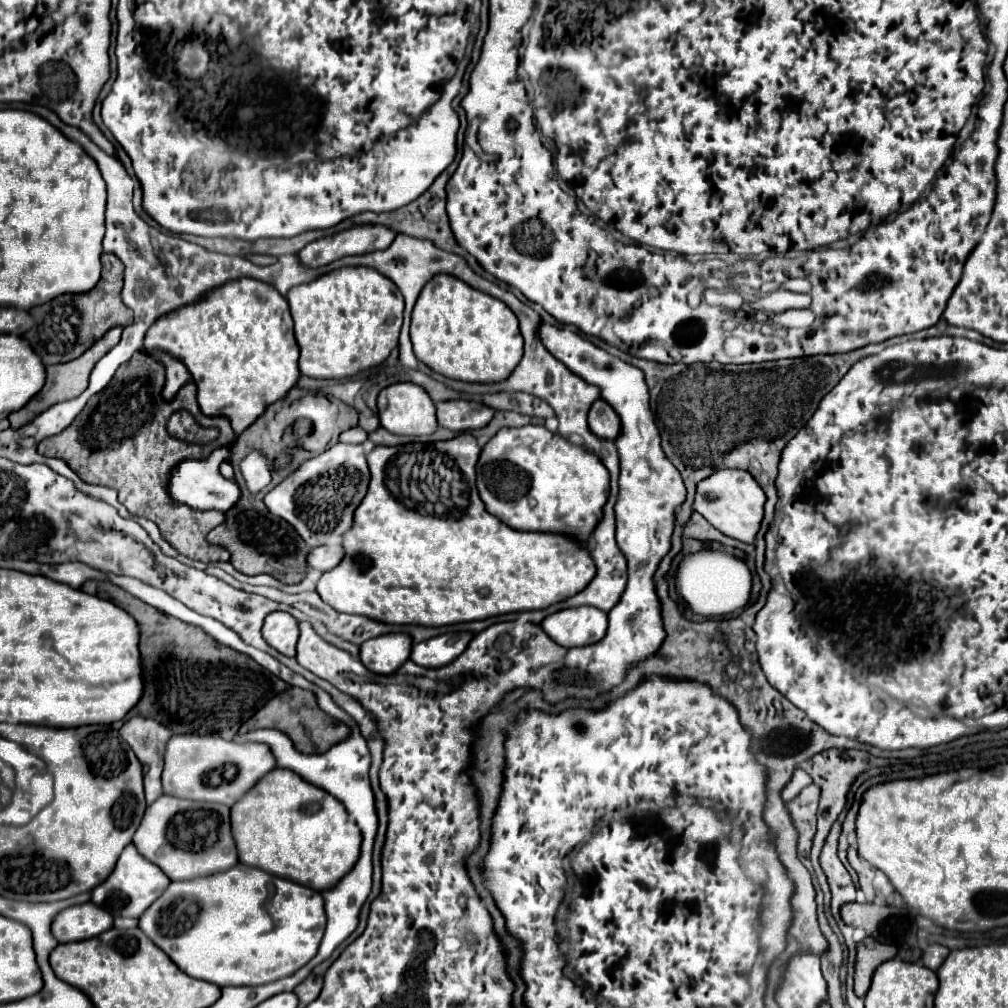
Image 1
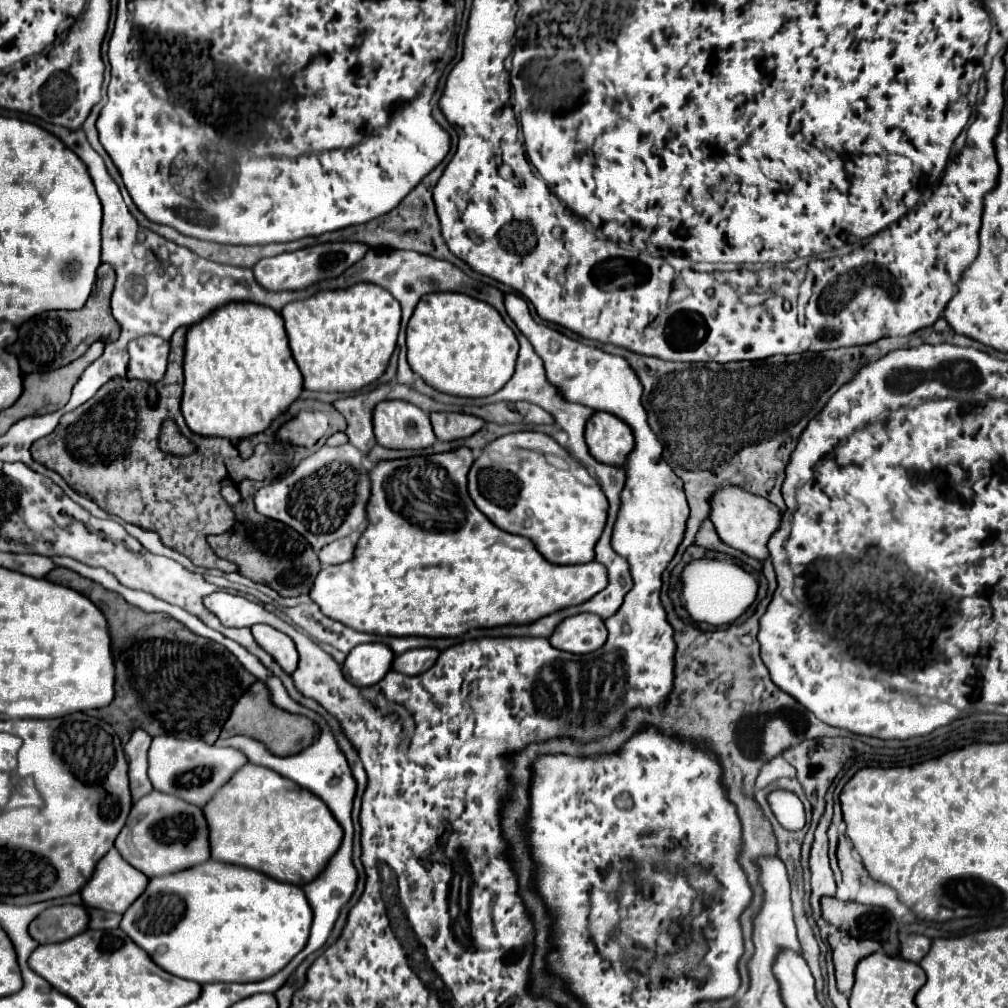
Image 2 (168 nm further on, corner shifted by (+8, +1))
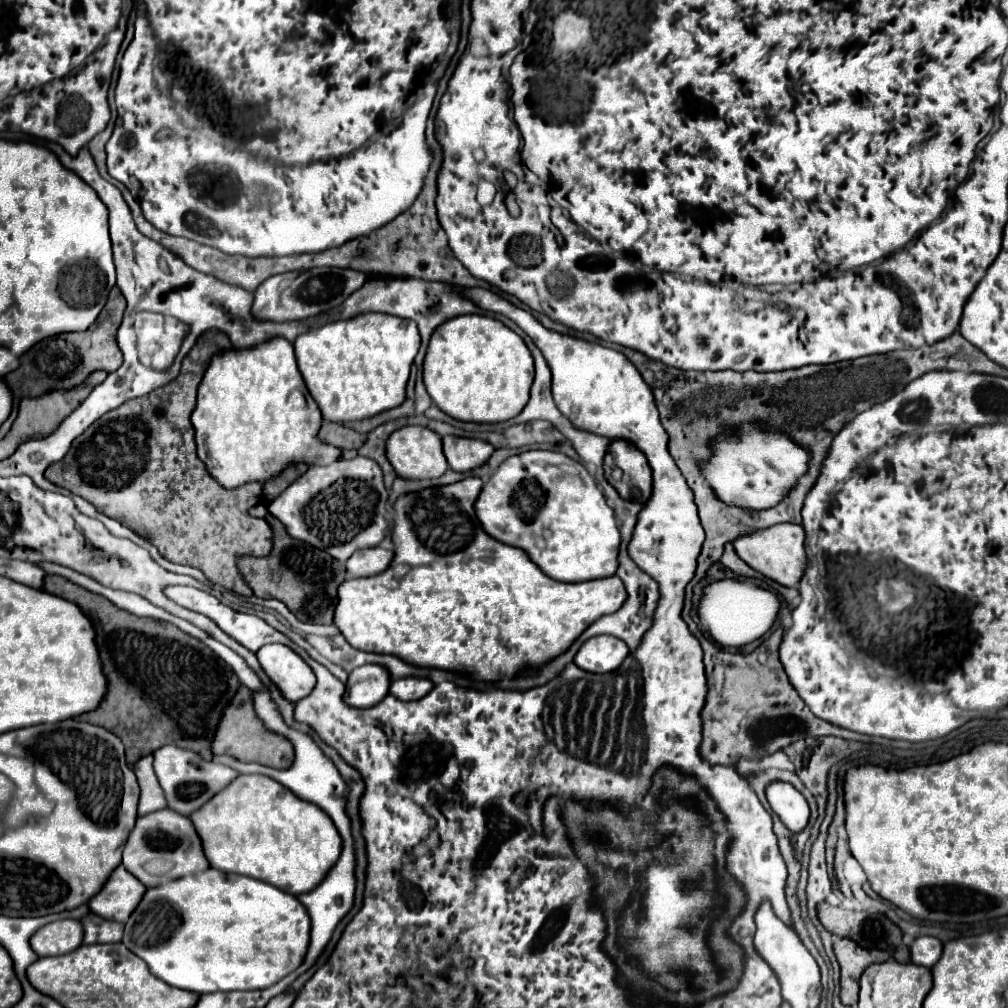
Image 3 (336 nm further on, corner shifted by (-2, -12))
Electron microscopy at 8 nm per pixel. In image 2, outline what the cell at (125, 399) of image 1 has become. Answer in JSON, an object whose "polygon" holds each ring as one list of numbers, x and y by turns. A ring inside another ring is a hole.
{"polygon":[[180,327,178,333,172,335,168,371,166,371,164,379,154,385,156,395,158,395,154,401,148,399,148,383,136,381,136,379,122,379,122,377,112,379,112,383,106,383,104,387,100,387,98,393,92,399,88,399,84,405,66,413,60,419,54,433,44,439,38,439,30,451,32,451,32,457,36,463,62,475,74,491,94,499,106,513,118,515,126,523,138,525,146,531,156,531,166,547,190,557,194,565,232,573,232,571,236,571,236,565,216,557,206,541,208,535,226,533,236,523,232,505,228,505,222,499,220,489,224,485,238,485,242,479,264,481,264,479,274,479,274,477,284,475,290,469,294,451,288,443,276,445,276,453,274,453,274,445,260,445,258,455,254,455,254,465,250,465,248,461,244,461,240,457,238,449,234,449,234,445,228,439,214,439,214,437,206,439,206,437,194,435,188,429,188,425,180,413,180,397,182,397,182,381,184,381,182,359,184,359,186,331,188,331,188,327],[164,419,176,421,178,429,196,445,196,451,192,455,176,457,176,455,166,455,160,451,158,435,160,435,160,427,162,427]]}

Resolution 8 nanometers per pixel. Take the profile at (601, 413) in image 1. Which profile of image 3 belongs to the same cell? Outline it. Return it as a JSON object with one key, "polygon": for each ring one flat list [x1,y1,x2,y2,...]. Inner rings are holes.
{"polygon":[[612,440,604,456,604,476,624,500,644,504,652,492,646,456,628,440]]}

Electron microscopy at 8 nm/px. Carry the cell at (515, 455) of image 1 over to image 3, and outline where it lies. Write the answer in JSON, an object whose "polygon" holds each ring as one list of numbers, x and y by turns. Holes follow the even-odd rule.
{"polygon":[[528,450,504,460,484,484,476,504,476,516,482,528,496,540,522,548,538,568,560,582,586,582,592,578,612,576,618,568,618,544,620,530,616,524,614,510,606,504,604,494,598,490,592,476,582,464,570,460,566,454,550,450]]}

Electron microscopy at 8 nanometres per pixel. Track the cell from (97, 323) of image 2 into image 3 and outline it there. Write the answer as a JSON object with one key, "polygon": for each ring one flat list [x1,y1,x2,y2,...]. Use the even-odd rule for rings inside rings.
{"polygon":[[114,286,98,320,86,332,62,332,34,344,28,352,20,356,20,368,4,378,14,396,26,398,26,396,40,396,50,390,68,390,82,384,84,378,94,370,114,372,122,364,122,352,116,344,116,332,122,322,124,310,126,300,120,288]]}

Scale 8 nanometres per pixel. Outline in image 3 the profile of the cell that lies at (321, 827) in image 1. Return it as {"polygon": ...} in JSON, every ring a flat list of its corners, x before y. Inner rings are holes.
{"polygon":[[240,774,204,808,192,814,212,868,264,880,288,894,312,892,342,852,342,838,332,818,312,802,300,800,286,786,262,774]]}

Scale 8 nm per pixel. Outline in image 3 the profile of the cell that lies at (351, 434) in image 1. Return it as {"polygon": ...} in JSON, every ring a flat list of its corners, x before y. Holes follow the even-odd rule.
{"polygon":[[272,338,252,348,220,350,210,358,204,378,198,386,198,400,192,412,192,426,196,430,198,456,206,464,212,478,220,480,226,488,236,488,252,480,268,480,276,476,288,462,306,462,326,466,342,456,342,448,322,444,318,440,318,428,322,414,314,398,310,396,302,374,296,366,294,346,288,340]]}

